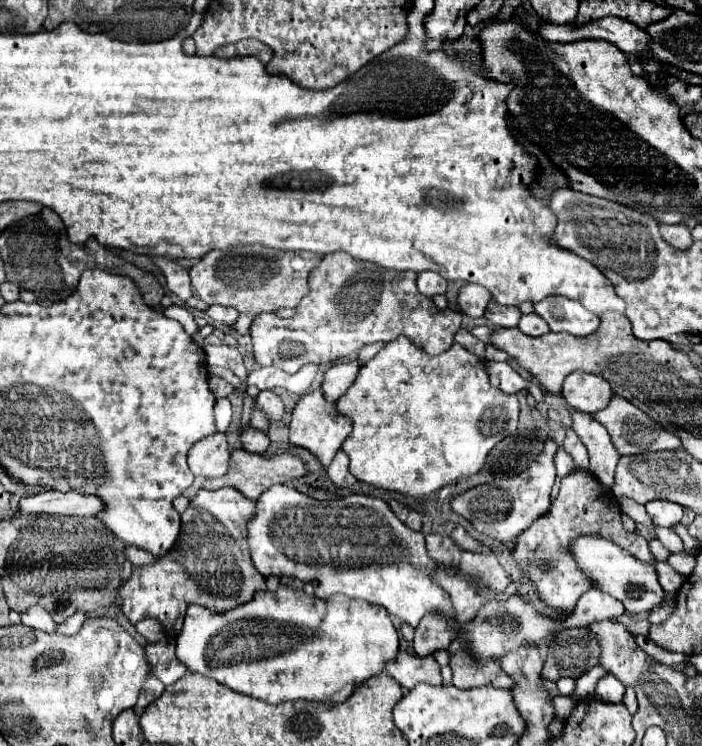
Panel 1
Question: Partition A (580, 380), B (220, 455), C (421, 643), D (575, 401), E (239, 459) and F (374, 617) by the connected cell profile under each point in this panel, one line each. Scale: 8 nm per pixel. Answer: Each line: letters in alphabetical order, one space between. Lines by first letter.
A D
B
C
E
F

